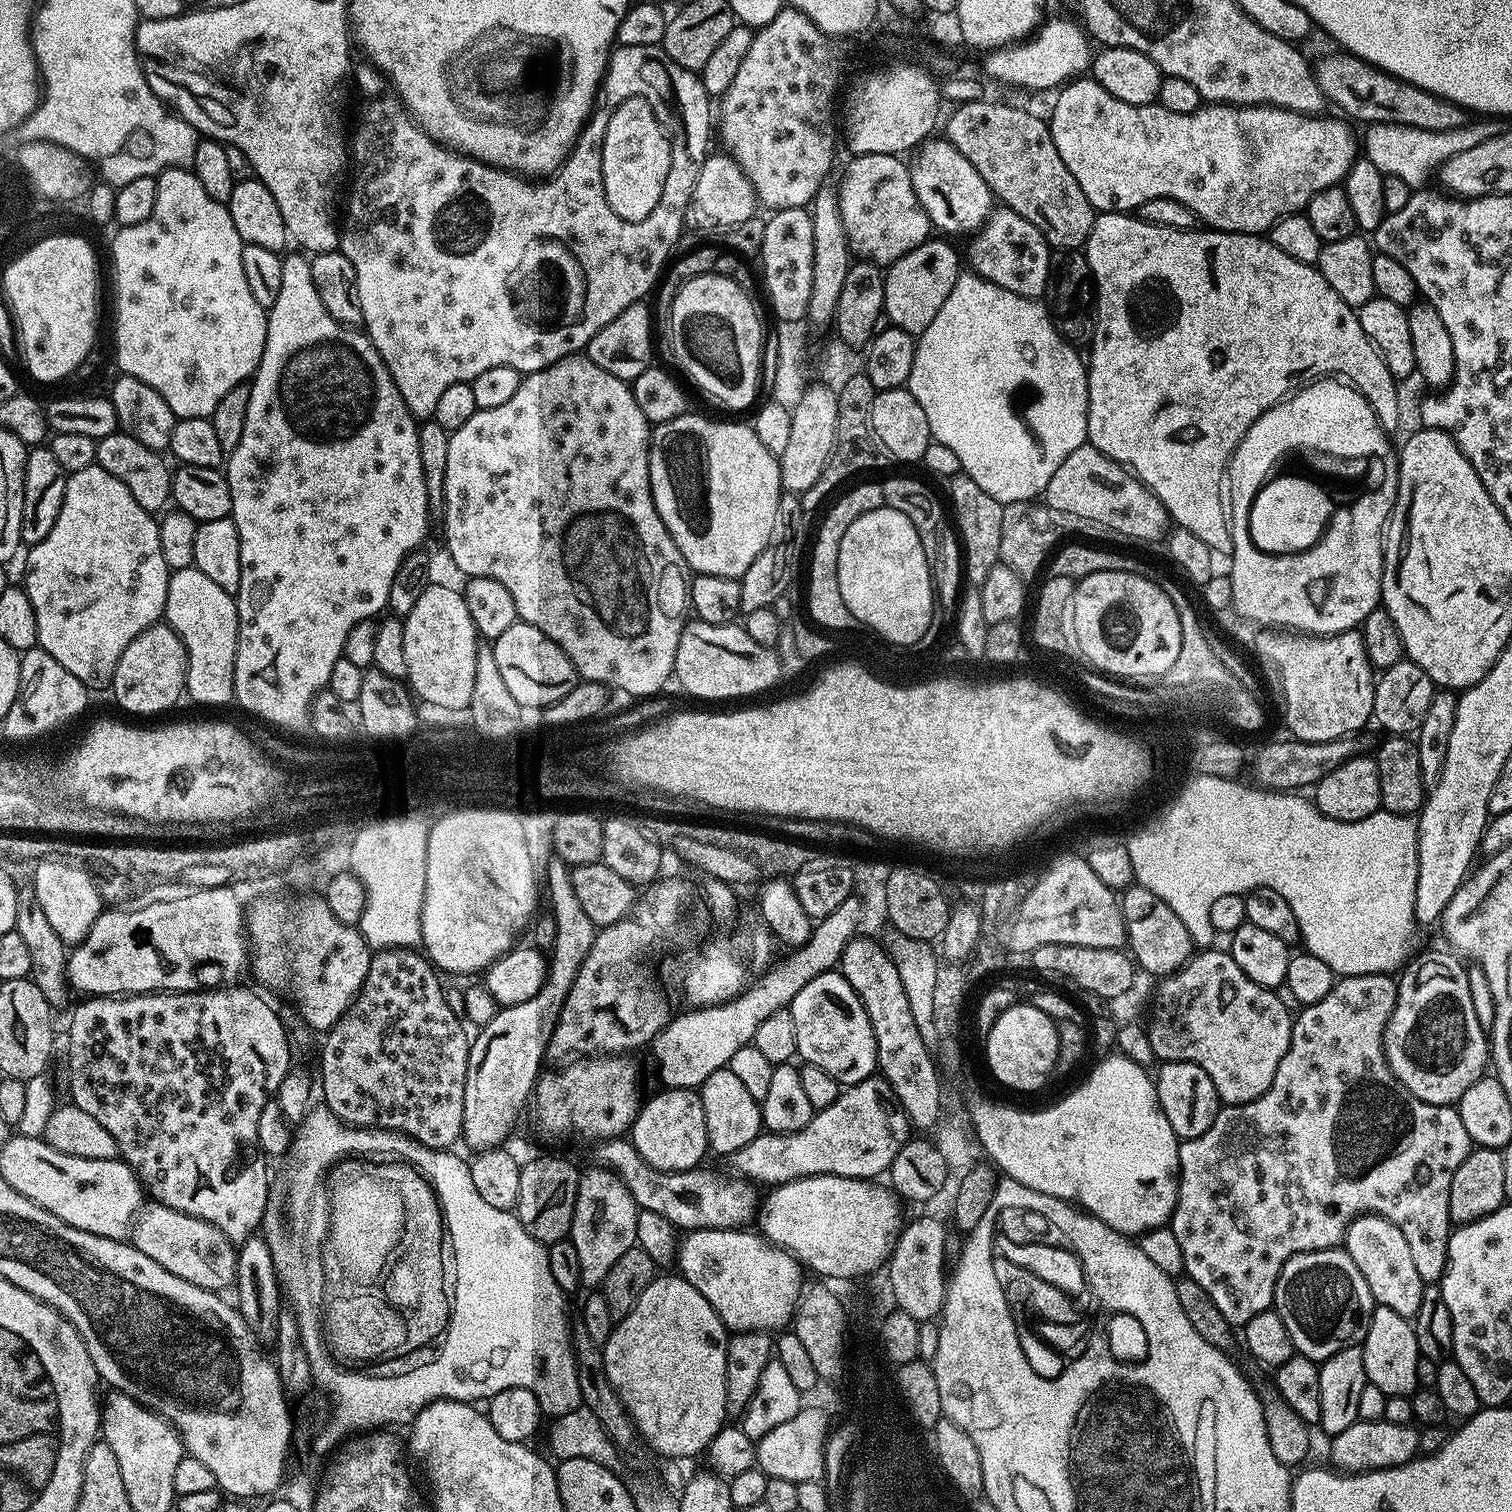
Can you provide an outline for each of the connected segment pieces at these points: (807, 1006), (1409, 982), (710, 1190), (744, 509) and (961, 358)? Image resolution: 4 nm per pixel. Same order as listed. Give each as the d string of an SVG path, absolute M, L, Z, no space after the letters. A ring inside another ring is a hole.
M839 971L823 972L806 982L793 998L790 1011L796 1031L796 1051L803 1063L826 1070L842 1086L860 1084L877 1071L876 1039L870 1018L858 994Z
M1428 952L1399 973L1396 1005L1384 1031L1384 1050L1392 1072L1410 1094L1427 1104L1452 1106L1485 1075L1490 1040L1470 1002L1468 969L1448 952Z
M608 1138L596 1148L597 1165L611 1170L620 1177L630 1190L630 1194L635 1198L637 1205L643 1210L654 1210L654 1214L662 1214L670 1223L676 1225L680 1230L695 1230L698 1228L731 1228L739 1229L748 1220L748 1212L752 1208L753 1185L749 1181L739 1178L728 1178L725 1184L720 1184L719 1178L708 1172L702 1171L701 1167L688 1169L686 1172L659 1172L657 1168L651 1168L638 1154L638 1150L631 1142L624 1138Z
M692 415L679 416L651 429L648 477L652 483L652 497L668 533L684 555L685 565L693 573L740 578L754 558L762 554L770 530L774 530L774 518L782 495L780 461L759 441L751 423L727 424L724 420Z
M961 274L956 279L954 290L950 290L950 298L942 302L942 310L938 310L934 322L930 322L930 326L926 326L926 330L916 340L914 366L910 370L906 387L918 402L918 406L922 406L933 441L942 446L950 446L950 450L958 454L962 472L972 478L982 490L1000 500L1003 505L1013 504L1015 500L1035 501L1046 490L1050 478L1054 478L1054 470L1058 470L1058 466L1062 466L1062 462L1066 462L1066 458L1070 458L1070 454L1074 454L1074 450L1078 450L1087 441L1088 369L1081 353L1060 335L1049 309L1043 303L1033 303L1025 296L1018 296L994 282L985 280L979 274L971 275Z

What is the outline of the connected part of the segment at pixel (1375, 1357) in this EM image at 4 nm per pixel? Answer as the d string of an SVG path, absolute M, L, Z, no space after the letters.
M1373 1307L1372 1321L1362 1341L1362 1347L1368 1383L1378 1386L1378 1390L1382 1390L1388 1397L1411 1397L1418 1387L1416 1371L1421 1354L1416 1341L1416 1330L1409 1317L1394 1314L1394 1310L1389 1308Z

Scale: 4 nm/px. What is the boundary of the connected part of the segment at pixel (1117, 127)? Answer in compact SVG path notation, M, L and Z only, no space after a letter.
M1076 78L1071 82L1063 85L1059 89L1060 97L1056 100L1056 105L1052 108L1050 115L1050 127L1054 146L1058 146L1058 154L1062 162L1066 162L1066 170L1078 178L1078 186L1082 186L1082 194L1091 202L1093 209L1097 213L1106 212L1123 212L1131 213L1138 210L1146 202L1154 198L1174 198L1190 210L1201 221L1204 220L1209 229L1219 230L1222 232L1251 232L1253 234L1264 234L1269 231L1273 224L1276 224L1284 216L1291 216L1293 213L1299 213L1307 209L1308 204L1320 192L1327 188L1337 186L1348 175L1350 166L1357 155L1356 144L1352 141L1352 132L1343 124L1345 121L1340 120L1322 120L1318 114L1305 114L1303 112L1289 112L1286 108L1273 108L1271 106L1240 106L1236 107L1231 104L1213 104L1202 106L1196 112L1190 114L1174 114L1174 110L1166 110L1159 102L1150 104L1131 104L1122 102L1108 93L1102 85L1097 84L1091 78Z

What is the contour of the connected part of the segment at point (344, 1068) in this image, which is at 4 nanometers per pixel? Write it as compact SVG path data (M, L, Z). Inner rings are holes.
M382 950L373 955L370 970L366 974L364 984L348 1013L323 1037L324 1053L320 1056L320 1084L324 1087L323 1103L346 1125L358 1128L388 1128L391 1131L404 1132L410 1139L416 1139L426 1147L451 1149L455 1140L461 1139L464 1130L464 1083L468 1069L468 1036L464 1033L461 1017L456 1017L454 1009L448 1005L444 997L444 988L440 985L437 971L427 959L415 956L412 950Z

